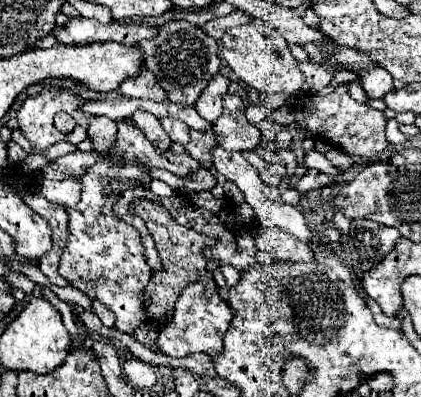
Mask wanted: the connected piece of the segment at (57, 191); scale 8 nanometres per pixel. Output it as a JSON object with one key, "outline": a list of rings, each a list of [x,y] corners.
{"outline":[[[43,179],[39,183],[39,193],[63,207],[75,207],[79,203],[81,183],[77,179],[65,179],[65,181],[47,181]]]}

